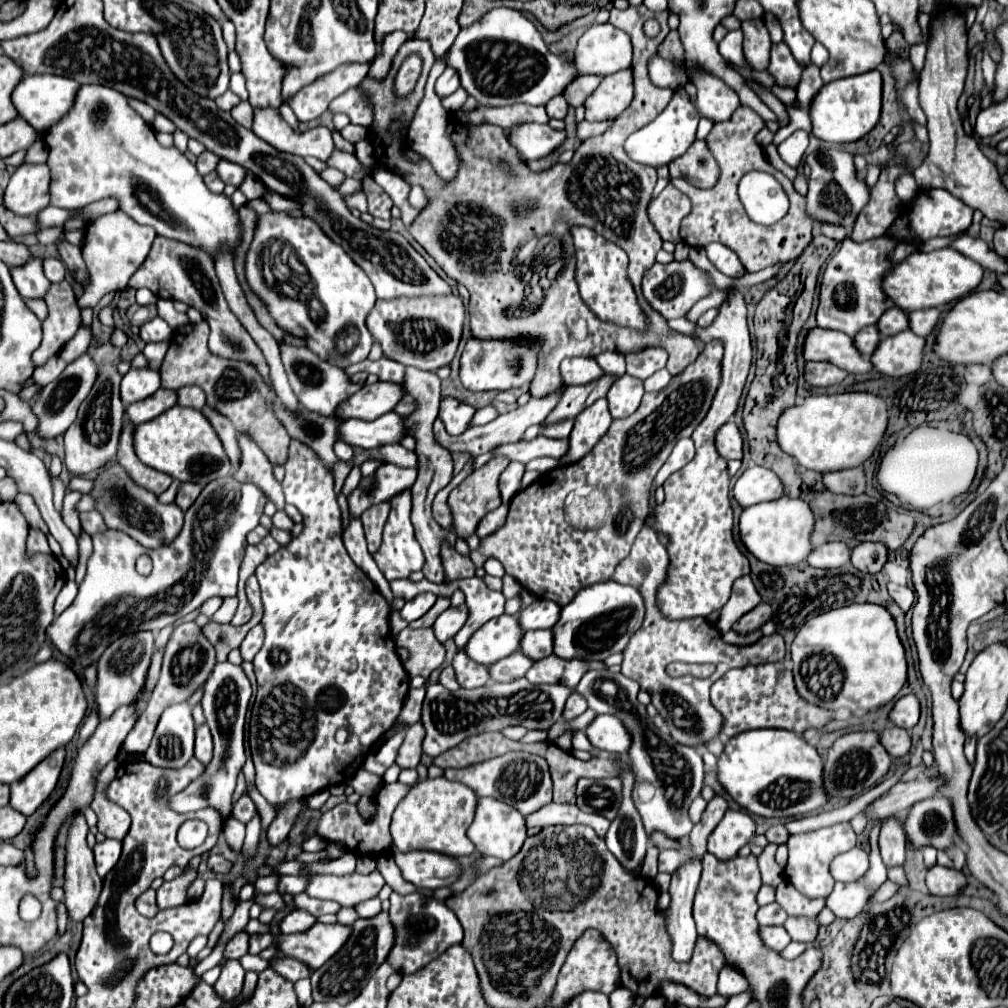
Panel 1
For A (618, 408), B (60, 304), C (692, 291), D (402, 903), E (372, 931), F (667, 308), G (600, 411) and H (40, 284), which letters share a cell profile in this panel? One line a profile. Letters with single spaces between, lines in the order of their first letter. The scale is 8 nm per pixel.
A
B
C F
D
E
G
H

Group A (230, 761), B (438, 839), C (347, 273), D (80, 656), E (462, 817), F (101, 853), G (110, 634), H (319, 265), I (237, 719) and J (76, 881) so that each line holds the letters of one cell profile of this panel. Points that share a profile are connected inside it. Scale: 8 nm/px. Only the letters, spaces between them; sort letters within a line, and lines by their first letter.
A I
B E
C H
D G
F
J

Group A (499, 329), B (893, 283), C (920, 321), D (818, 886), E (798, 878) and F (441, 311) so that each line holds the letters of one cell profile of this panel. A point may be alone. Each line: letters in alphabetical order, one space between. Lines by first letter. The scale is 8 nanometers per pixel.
A
B
C
D E
F

